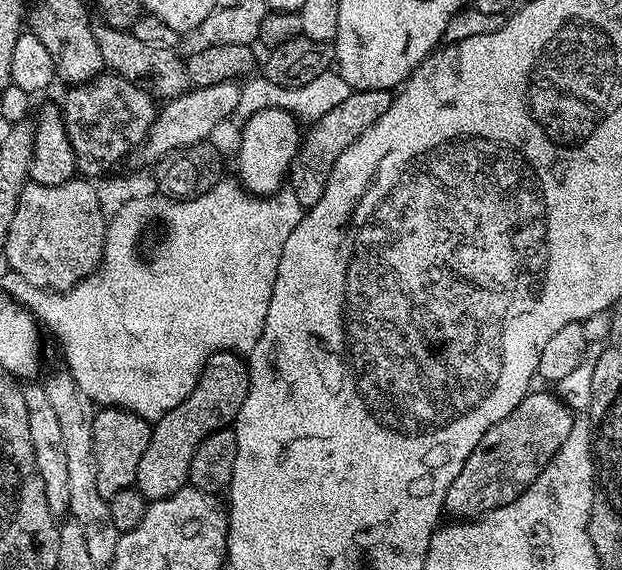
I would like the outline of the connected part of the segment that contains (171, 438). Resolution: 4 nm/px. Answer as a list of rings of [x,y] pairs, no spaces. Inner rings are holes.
[[[227,351],[207,359],[206,368],[202,370],[188,399],[172,407],[168,415],[153,422],[150,442],[148,447],[144,447],[144,456],[140,459],[140,467],[136,467],[134,480],[134,485],[146,497],[147,502],[159,501],[187,488],[196,447],[209,433],[233,426],[240,407],[244,407],[249,386],[250,371],[247,362],[239,354]]]

